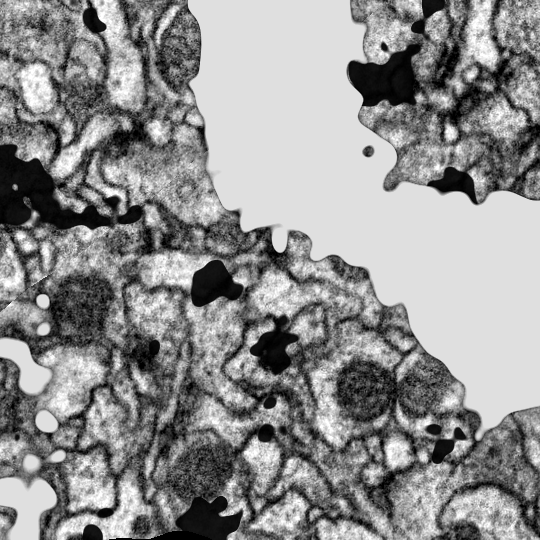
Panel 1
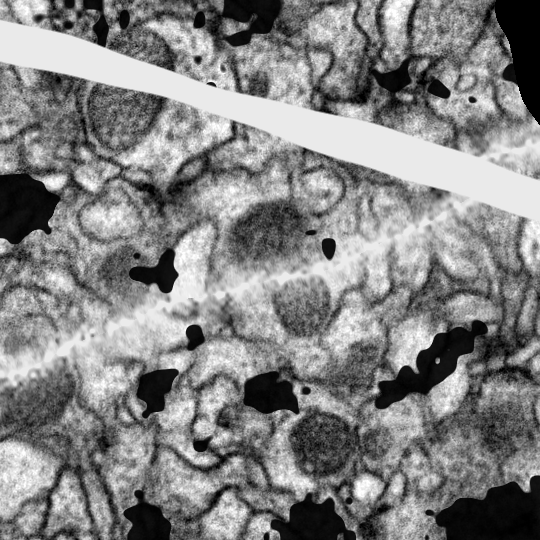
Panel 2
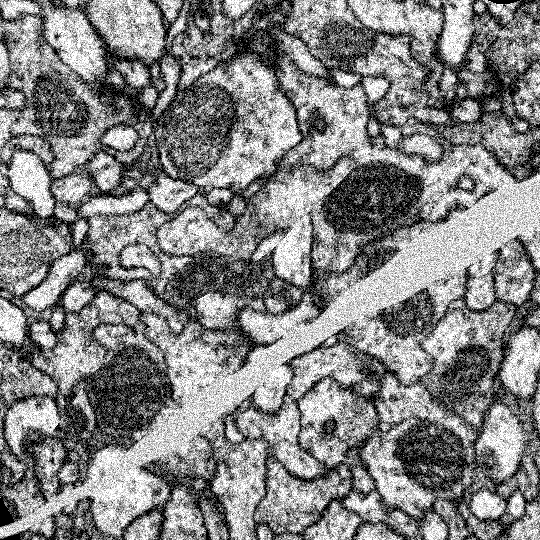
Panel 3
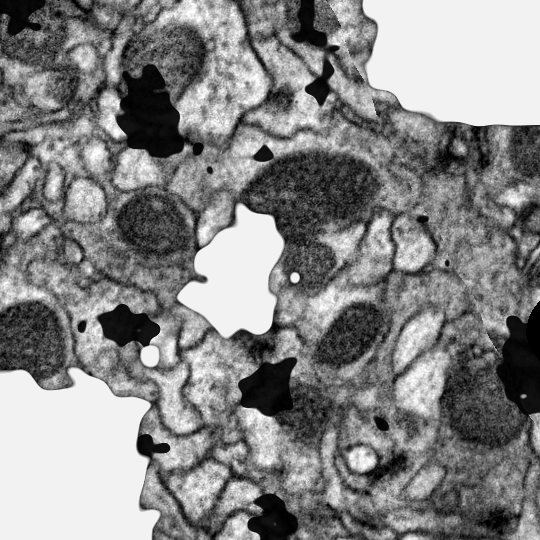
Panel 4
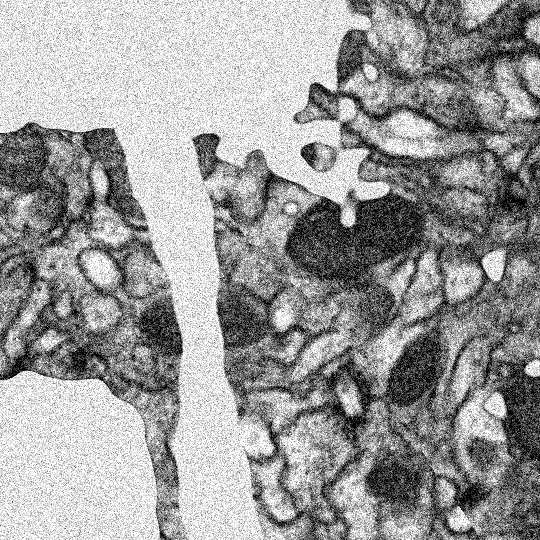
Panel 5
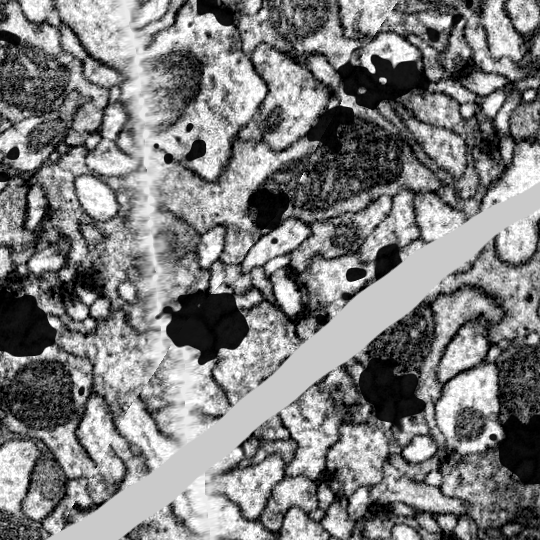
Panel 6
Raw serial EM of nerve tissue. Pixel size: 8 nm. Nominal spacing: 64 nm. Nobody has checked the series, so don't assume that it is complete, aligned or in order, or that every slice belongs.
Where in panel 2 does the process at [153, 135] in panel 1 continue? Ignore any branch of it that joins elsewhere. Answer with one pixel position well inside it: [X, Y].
[92, 177]

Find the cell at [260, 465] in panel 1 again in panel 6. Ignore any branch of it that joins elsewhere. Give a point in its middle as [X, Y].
[251, 486]

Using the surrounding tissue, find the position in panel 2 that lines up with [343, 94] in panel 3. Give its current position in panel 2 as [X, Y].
[288, 68]

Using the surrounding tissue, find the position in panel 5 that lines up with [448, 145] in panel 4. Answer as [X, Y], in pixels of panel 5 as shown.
[508, 190]

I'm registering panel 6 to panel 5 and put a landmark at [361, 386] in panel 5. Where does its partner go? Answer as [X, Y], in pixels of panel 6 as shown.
[300, 286]

